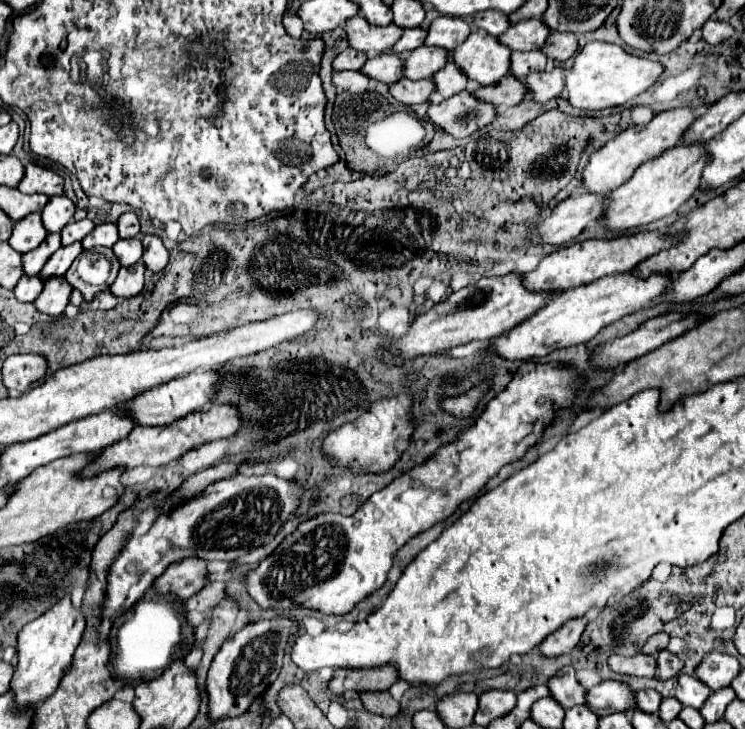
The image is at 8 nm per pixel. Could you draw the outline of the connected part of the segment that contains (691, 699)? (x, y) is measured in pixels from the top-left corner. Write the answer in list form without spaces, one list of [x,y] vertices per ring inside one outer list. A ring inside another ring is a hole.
[[[679,674],[679,678],[677,678],[677,688],[675,688],[675,698],[677,698],[683,706],[691,706],[691,708],[699,710],[699,708],[703,706],[703,702],[707,700],[709,694],[711,694],[711,690],[709,690],[703,682],[697,682],[695,676]]]

